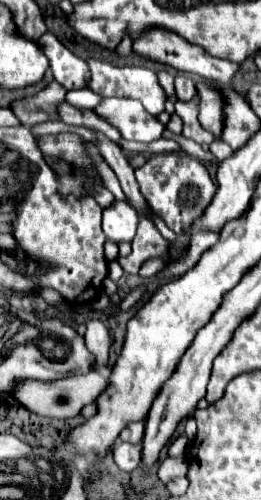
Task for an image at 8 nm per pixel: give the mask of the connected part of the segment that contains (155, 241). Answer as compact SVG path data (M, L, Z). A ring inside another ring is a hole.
M140 218L134 239L132 240L132 251L128 256L117 256L117 262L125 272L138 274L140 264L148 258L160 256L164 248L168 246L166 240L156 232L154 224L148 224L146 218Z

